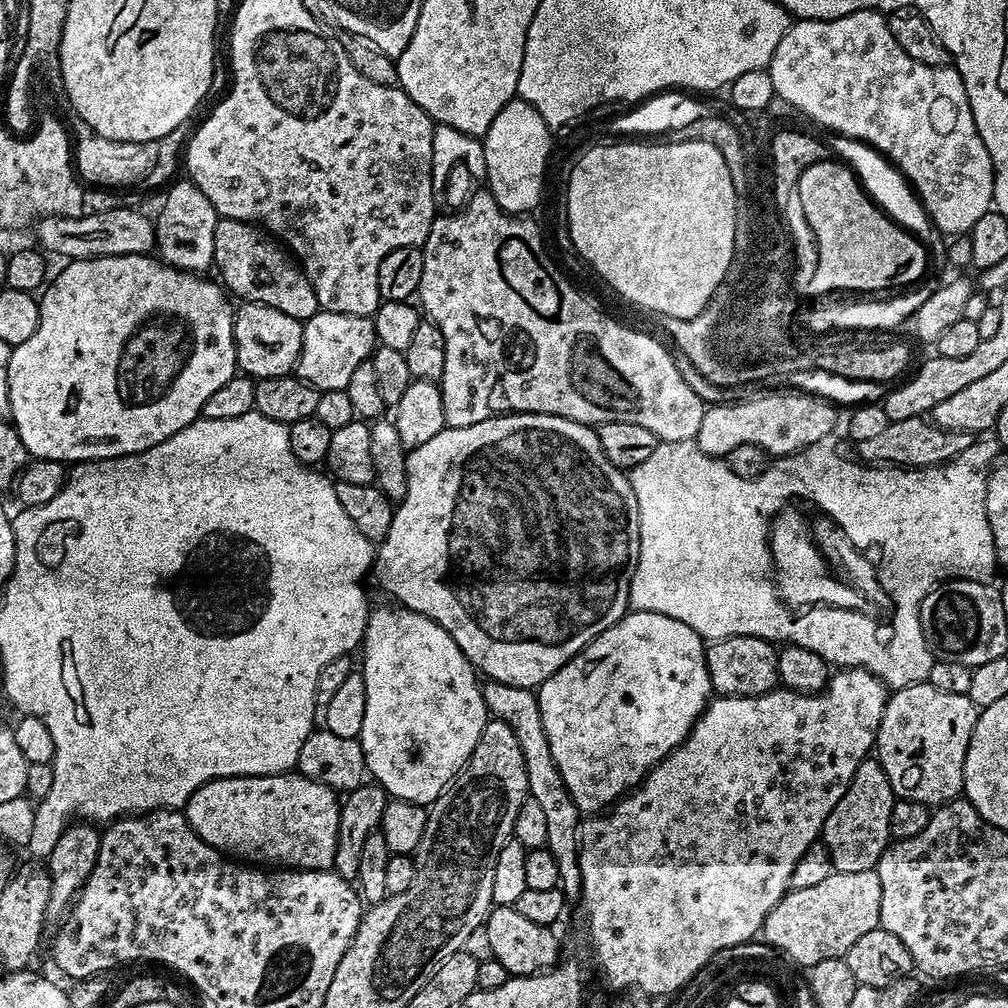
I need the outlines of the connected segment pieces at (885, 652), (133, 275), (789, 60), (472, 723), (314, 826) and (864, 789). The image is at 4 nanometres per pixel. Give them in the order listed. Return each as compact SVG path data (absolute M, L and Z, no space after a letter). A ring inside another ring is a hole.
M988 438L977 439L970 446L970 450L958 454L958 458L954 458L948 464L938 464L934 468L869 466L851 455L843 456L832 445L831 439L819 440L817 444L811 444L809 448L804 448L801 452L793 452L790 456L773 459L765 472L753 480L738 478L738 474L734 474L734 470L730 470L723 459L706 455L693 441L687 440L677 444L661 443L660 448L646 462L642 462L630 472L632 489L638 498L640 553L630 582L629 605L638 612L653 612L666 614L670 618L678 618L678 622L686 622L690 630L694 630L708 642L725 640L731 636L757 636L763 640L779 642L781 645L797 644L806 650L814 650L814 654L818 654L826 663L837 669L864 668L870 674L877 676L889 690L927 681L934 653L926 642L920 625L920 607L926 594L943 584L945 580L963 578L988 582L993 579L992 575L998 572L994 534L986 518L986 490L988 476L1001 455L999 452L1002 451L1002 445L995 438L984 439ZM792 492L804 492L804 496L812 496L816 504L824 504L824 508L828 508L828 512L832 512L832 516L836 516L836 520L840 520L840 524L848 528L848 536L852 536L856 544L880 544L880 548L884 548L884 564L888 564L888 568L884 568L884 572L888 572L888 588L772 588L772 584L768 584L768 552L764 552L764 524L768 524L768 516L776 512L776 504L780 504L784 496L792 496Z
M126 254L125 256L95 256L92 260L73 260L65 263L60 273L51 277L50 283L43 289L39 297L40 325L26 342L15 345L10 358L10 413L14 425L26 450L32 458L42 460L80 460L79 462L95 462L112 460L116 456L129 456L135 452L145 452L178 434L186 426L201 419L204 403L214 390L231 377L237 375L236 347L234 346L234 304L229 293L215 279L202 280L195 272L185 272L173 268L164 260L149 254Z
M855 12L838 17L837 20L802 20L797 19L796 24L776 44L772 52L772 64L767 65L769 74L774 78L774 90L777 97L788 104L793 104L800 112L805 112L812 120L817 120L824 128L833 128L833 133L847 136L853 140L861 141L883 154L903 175L909 185L914 189L919 201L937 229L949 232L949 237L955 238L961 234L971 233L974 222L982 218L994 204L992 199L992 159L978 134L978 126L974 122L974 114L970 110L970 102L966 94L966 86L962 82L960 73L955 67L939 68L938 66L926 66L922 62L914 62L898 42L894 42L894 34L890 34L888 17L883 12Z
M373 607L368 614L362 645L366 714L362 718L358 739L364 751L365 769L389 797L428 806L464 769L482 730L488 724L490 713L484 705L478 673L466 654L462 654L452 635L441 624L415 612L413 608L391 607Z
M281 774L278 776L223 776L203 784L197 792L188 799L186 815L190 826L212 848L227 854L240 862L247 862L252 866L279 866L284 870L328 870L335 865L336 847L338 846L338 826L340 825L341 797L330 786L322 782L307 780L299 774Z
M866 758L858 766L846 794L830 810L824 823L822 842L828 848L833 869L837 872L873 870L890 843L892 787L879 759Z

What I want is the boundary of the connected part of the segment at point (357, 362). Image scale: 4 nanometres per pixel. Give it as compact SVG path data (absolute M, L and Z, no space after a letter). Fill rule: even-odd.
M321 310L303 321L303 325L302 350L294 372L319 392L347 389L354 370L369 360L378 347L376 331L371 319L366 316Z

